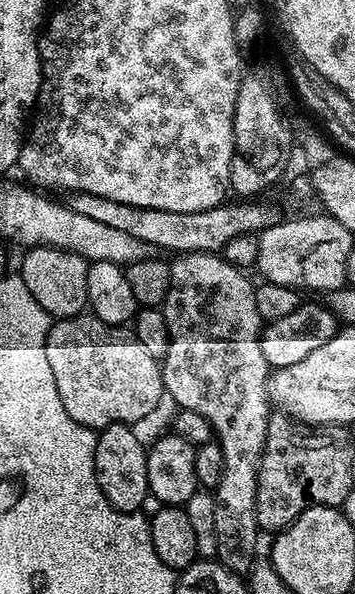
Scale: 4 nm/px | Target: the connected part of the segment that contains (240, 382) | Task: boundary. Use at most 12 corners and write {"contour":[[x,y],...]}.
{"contour":[[216,252],[169,264],[165,392],[223,450],[216,560],[257,552],[271,415],[255,284]]}

